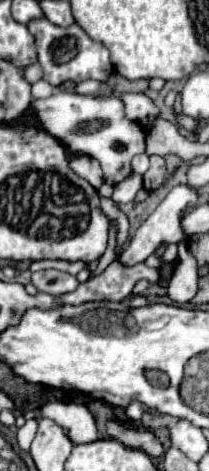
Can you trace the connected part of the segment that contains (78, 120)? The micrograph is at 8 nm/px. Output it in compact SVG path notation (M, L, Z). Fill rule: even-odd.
M56 90L48 98L32 100L32 112L40 128L44 128L50 136L60 140L70 152L88 154L100 160L104 170L106 184L118 184L126 176L130 176L130 160L144 152L146 134L138 122L132 122L124 114L124 104L116 98L104 96L80 96L66 90Z

